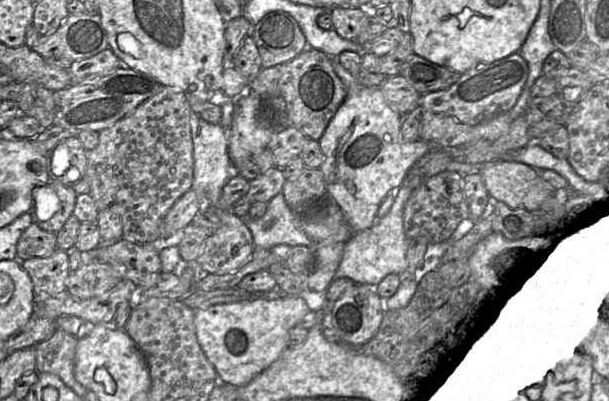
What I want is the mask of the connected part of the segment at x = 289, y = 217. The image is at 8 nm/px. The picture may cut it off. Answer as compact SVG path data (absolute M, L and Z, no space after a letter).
M281 192L268 202L266 212L261 218L256 220L249 216L239 218L252 233L255 247L270 249L279 244L291 247L315 246L301 229L301 215L289 208Z

